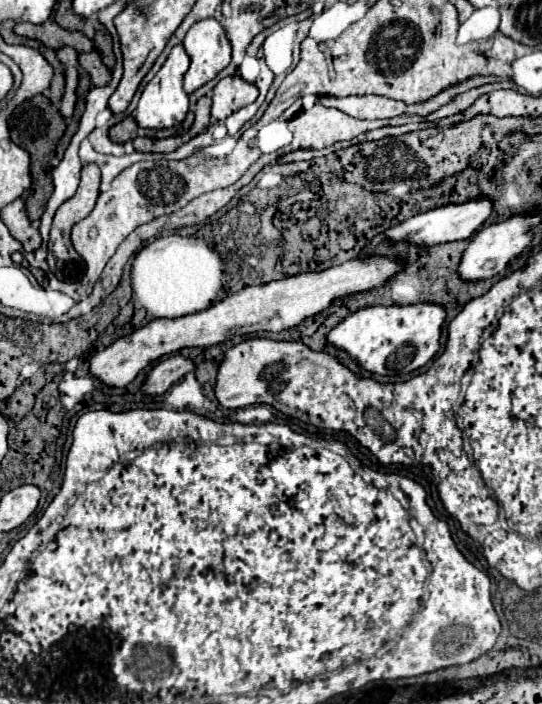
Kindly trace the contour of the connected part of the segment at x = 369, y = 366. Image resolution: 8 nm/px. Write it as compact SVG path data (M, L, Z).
M438 303L364 307L348 315L338 327L334 327L328 333L328 343L348 351L358 361L358 365L370 373L410 373L426 365L440 351L444 319L446 307Z

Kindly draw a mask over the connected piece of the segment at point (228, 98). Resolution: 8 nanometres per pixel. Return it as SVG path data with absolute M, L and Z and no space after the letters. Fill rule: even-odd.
M238 75L224 77L216 83L212 93L212 117L214 119L226 119L240 107L252 103L258 95L258 87L254 83L244 81Z

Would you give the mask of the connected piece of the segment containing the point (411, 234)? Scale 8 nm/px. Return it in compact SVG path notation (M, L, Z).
M480 195L474 199L468 199L464 203L448 203L442 207L436 207L432 211L420 213L392 229L388 229L384 235L390 241L400 241L406 239L412 245L436 245L436 243L448 243L448 241L458 241L458 239L468 239L472 237L474 231L478 231L482 227L482 223L490 217L494 209L494 201L488 195Z

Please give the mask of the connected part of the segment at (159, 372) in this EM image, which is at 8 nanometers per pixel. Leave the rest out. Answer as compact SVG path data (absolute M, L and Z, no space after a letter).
M170 355L166 359L162 359L150 373L148 379L144 383L144 393L148 395L160 395L164 393L172 383L180 381L182 377L186 377L188 373L192 373L196 369L196 363L184 355Z

